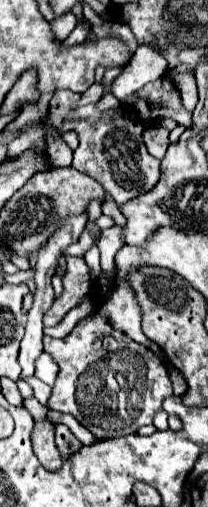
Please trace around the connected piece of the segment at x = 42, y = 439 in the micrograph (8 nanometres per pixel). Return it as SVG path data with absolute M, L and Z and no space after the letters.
M39 421L35 425L35 435L33 435L33 447L35 447L35 455L39 457L39 461L47 467L47 469L55 469L61 463L61 453L55 447L55 439L53 439L55 427L47 421Z

